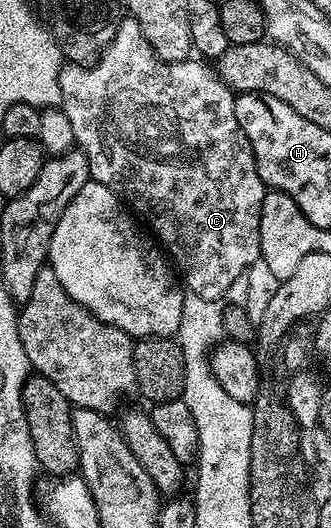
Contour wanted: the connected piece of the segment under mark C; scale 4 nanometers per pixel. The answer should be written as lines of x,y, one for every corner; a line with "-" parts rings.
124,18
116,30
114,41
108,45
102,57
98,59
98,63
89,66
67,63
63,67
60,76
60,90
62,91
60,109
67,115
68,121
72,122
75,145
88,158
90,179
111,188
119,198
125,201
141,217
144,224
144,219
146,219
147,225
145,224
145,227
160,241
161,247
168,253
169,259
173,261
177,271
180,273
181,283
193,295
200,298
208,298
209,300
221,301
223,299
222,295
237,280
239,283
245,277
252,264
256,263
261,257
261,203
264,202
268,189
258,173
256,158
252,154
252,146
248,142
240,122
236,122
236,106
234,105
236,93
234,89
229,88
218,77
217,71
213,67
208,68
207,66
209,66
207,63
198,58
187,58
178,64
169,64
166,60
161,60
152,50
148,38
144,38
144,30
140,30
138,23
133,18

